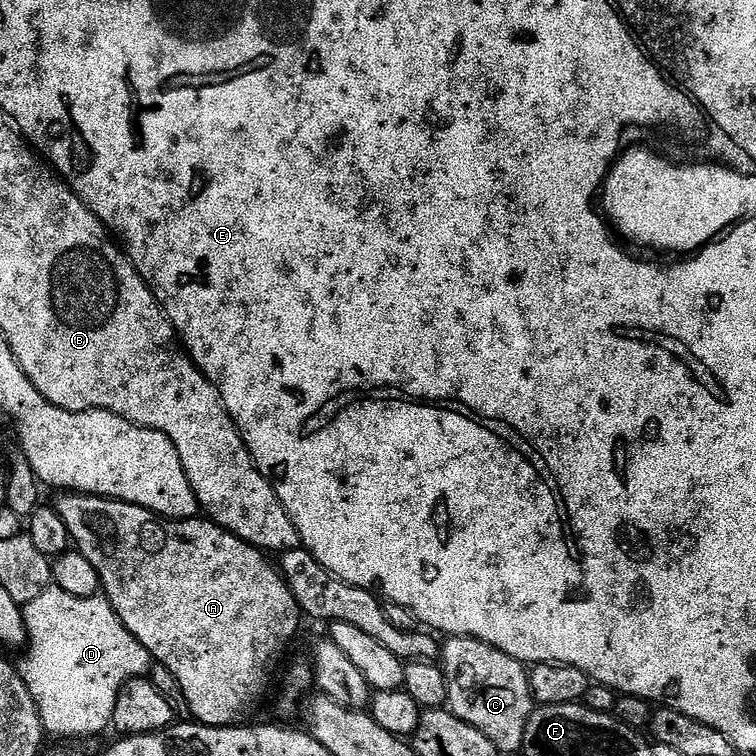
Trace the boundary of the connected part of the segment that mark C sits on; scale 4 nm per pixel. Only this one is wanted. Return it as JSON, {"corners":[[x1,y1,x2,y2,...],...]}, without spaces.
{"corners":[[453,636,447,643,442,648,443,667,448,670,460,668,456,677,448,680,447,707,459,720,490,738,500,753,519,753,524,747,526,726,534,711,529,669,510,658,510,654,502,654,502,650,472,636]]}

